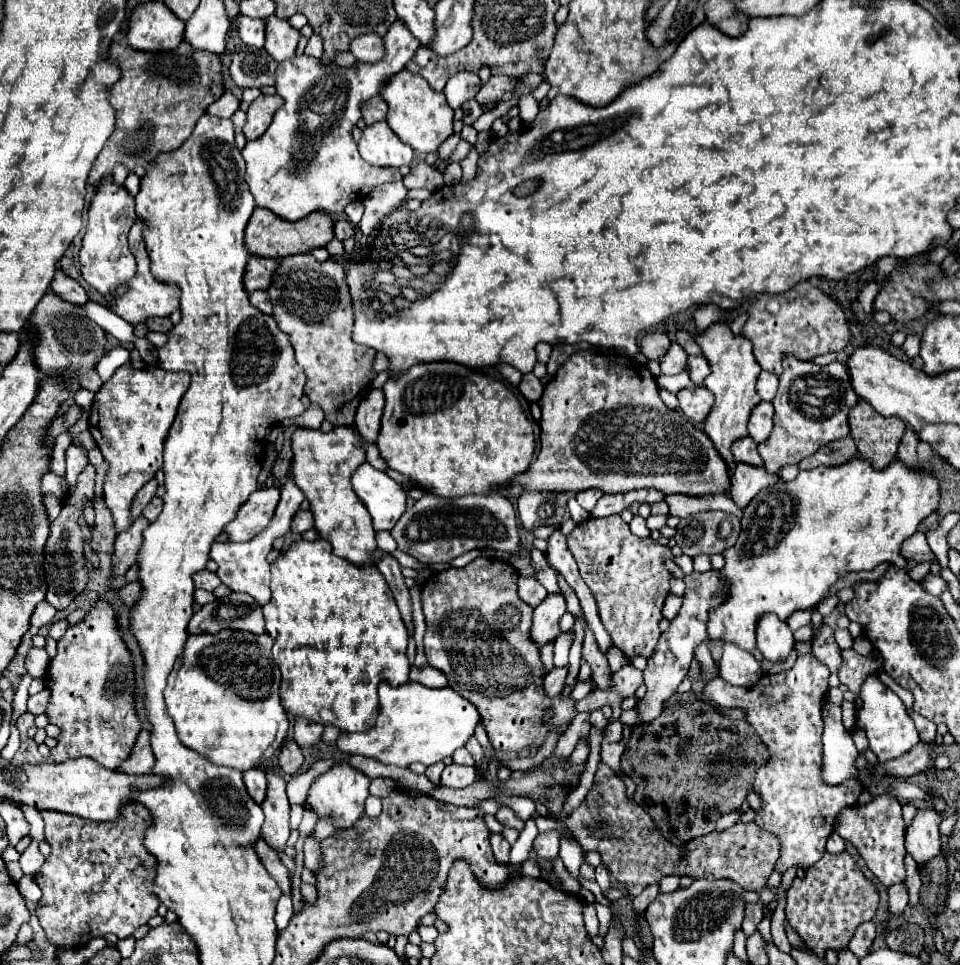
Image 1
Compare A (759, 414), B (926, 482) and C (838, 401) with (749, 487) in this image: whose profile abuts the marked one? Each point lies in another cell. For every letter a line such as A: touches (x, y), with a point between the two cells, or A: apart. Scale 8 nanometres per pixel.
A: apart
B: touches (759, 492)
C: touches (769, 472)

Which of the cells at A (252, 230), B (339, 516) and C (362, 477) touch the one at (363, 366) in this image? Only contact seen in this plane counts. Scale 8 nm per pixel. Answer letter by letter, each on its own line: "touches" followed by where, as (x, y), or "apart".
A: touches (295, 254)
B: touches (342, 425)
C: apart

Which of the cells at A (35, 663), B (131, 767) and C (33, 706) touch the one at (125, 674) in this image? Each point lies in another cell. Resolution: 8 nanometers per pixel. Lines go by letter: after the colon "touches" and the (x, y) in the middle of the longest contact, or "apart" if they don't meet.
A: touches (47, 667)
B: touches (129, 752)
C: touches (48, 699)

